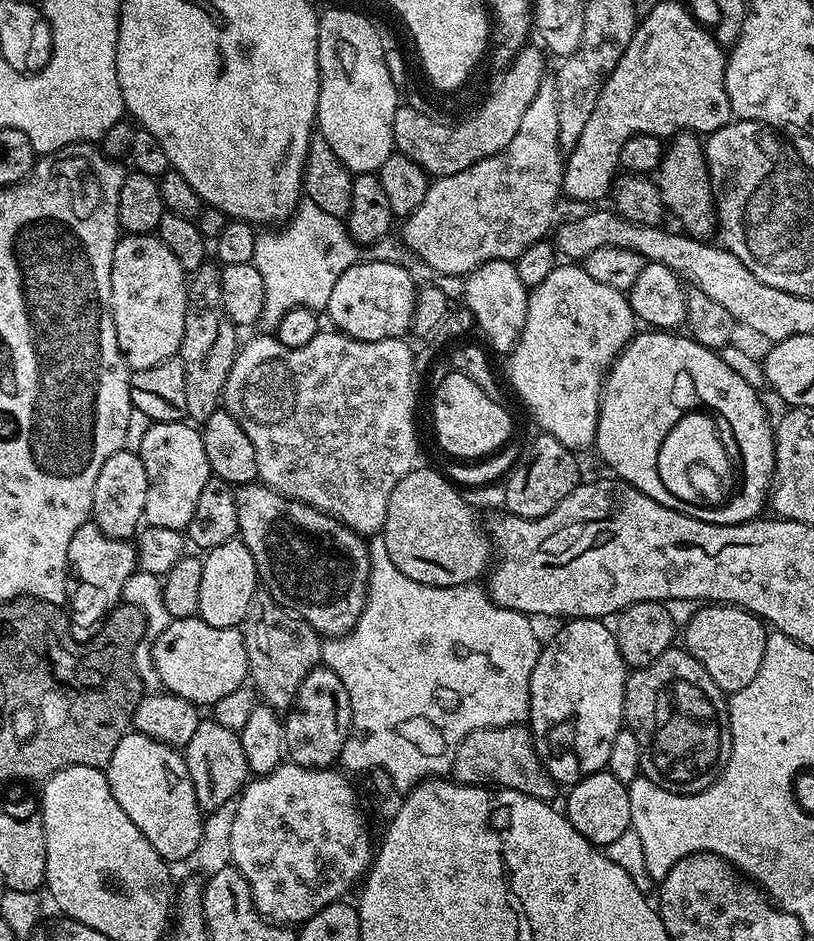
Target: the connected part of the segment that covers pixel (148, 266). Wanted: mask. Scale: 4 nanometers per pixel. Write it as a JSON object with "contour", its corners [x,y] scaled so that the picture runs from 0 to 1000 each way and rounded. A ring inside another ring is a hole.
{"contour":[[[149,250],[140,266],[140,278],[135,287],[135,321],[140,338],[140,355],[145,355],[145,372],[162,395],[194,389],[220,375],[224,368],[224,351],[229,346],[231,299],[232,294],[219,278],[219,274],[214,274],[209,261],[199,258],[195,250]]]}

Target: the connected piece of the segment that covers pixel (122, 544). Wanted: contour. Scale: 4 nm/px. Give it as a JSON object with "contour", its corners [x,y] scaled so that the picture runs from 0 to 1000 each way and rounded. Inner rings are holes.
{"contour":[[[106,556],[91,563],[84,586],[84,672],[92,680],[109,680],[115,670],[128,662],[134,650],[149,641],[155,614],[168,607],[167,583],[157,574],[141,574],[115,556]]]}

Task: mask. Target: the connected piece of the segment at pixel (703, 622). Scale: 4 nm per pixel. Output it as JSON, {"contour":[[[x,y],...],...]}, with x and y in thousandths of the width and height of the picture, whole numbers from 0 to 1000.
{"contour":[[[860,644],[856,646],[860,647],[846,657],[845,664],[842,667],[839,664],[839,688],[853,699],[857,699],[857,704],[862,704],[867,716],[872,716],[872,721],[877,721],[877,725],[889,736],[898,738],[912,733],[912,729],[921,729],[921,725],[926,725],[926,721],[936,708],[936,695],[941,695],[941,682],[946,672],[940,660],[924,650],[918,650],[915,646],[903,644]]]}

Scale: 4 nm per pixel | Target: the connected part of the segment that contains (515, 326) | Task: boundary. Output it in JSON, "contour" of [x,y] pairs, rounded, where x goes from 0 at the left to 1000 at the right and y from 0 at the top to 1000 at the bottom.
{"contour":[[[603,276],[569,294],[570,319],[569,326],[575,327],[584,348],[600,360],[598,369],[606,375],[623,376],[634,367],[635,359],[646,340],[650,307],[636,295],[633,279],[627,276]]]}

